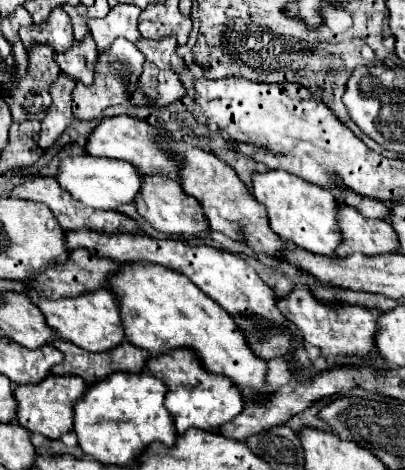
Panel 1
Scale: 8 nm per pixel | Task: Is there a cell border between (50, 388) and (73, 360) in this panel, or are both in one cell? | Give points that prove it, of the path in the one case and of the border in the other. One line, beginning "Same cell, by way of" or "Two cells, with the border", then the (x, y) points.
Two cells, with the border (51, 373), (62, 376), (80, 376), (81, 379), (84, 379), (87, 382), (88, 386)

